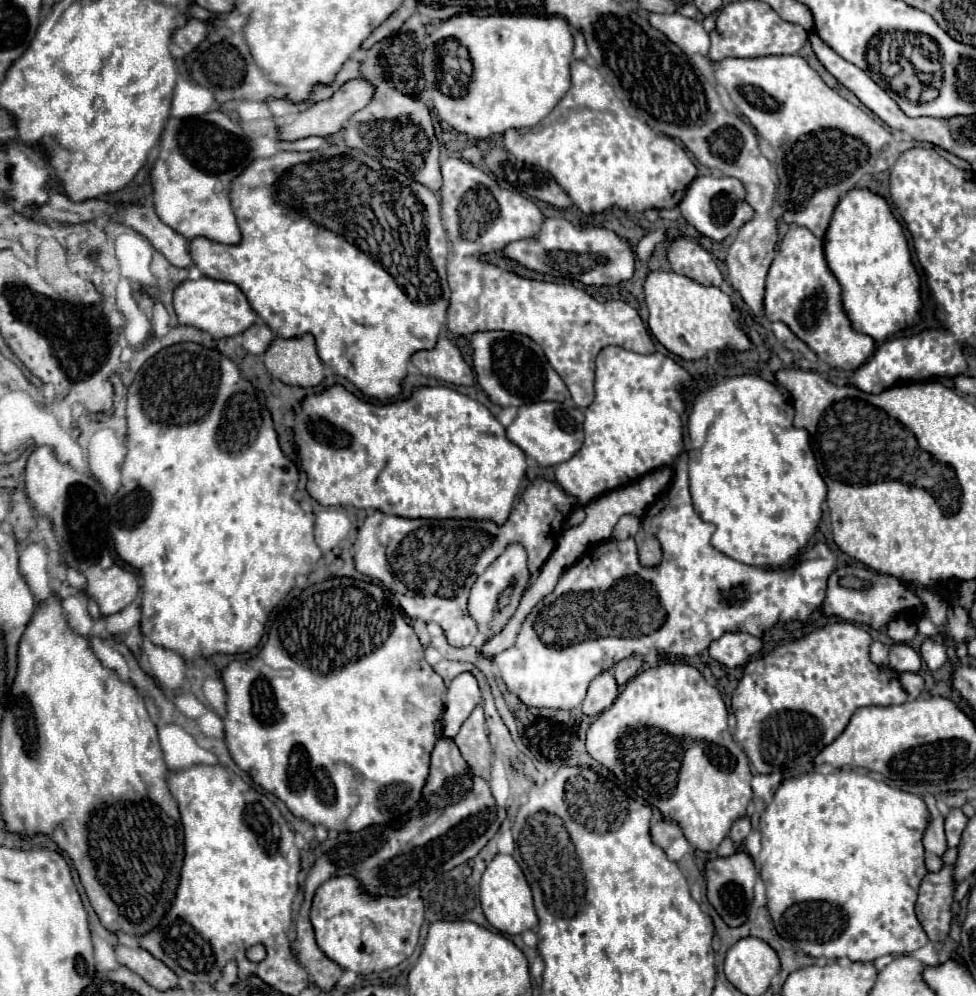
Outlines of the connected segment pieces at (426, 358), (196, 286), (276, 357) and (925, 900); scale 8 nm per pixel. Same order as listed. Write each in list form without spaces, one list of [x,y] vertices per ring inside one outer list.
[[[439,338],[435,348],[417,350],[411,356],[411,362],[425,374],[451,384],[471,386],[475,376],[469,364],[463,360],[459,348],[449,338]]]
[[[205,276],[199,280],[181,282],[175,288],[175,312],[177,312],[179,324],[199,328],[199,330],[211,334],[215,340],[241,334],[251,324],[257,322],[257,314],[251,310],[245,294],[235,284],[211,280]]]
[[[311,334],[295,338],[275,336],[263,354],[263,362],[269,374],[293,386],[317,386],[325,376]]]
[[[943,866],[939,872],[929,872],[919,888],[915,914],[931,942],[945,940],[949,932],[951,896],[955,890],[951,872],[953,872],[951,866]]]

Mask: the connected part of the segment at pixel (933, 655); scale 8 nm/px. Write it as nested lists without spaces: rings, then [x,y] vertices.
[[[925,638],[919,646],[921,650],[921,658],[927,662],[929,670],[937,670],[947,662],[947,654],[945,654],[945,646],[937,640],[937,638]]]

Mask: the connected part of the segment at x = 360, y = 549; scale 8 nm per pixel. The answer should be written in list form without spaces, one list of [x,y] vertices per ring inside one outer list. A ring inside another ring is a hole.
[[[537,476],[525,486],[511,516],[501,526],[493,520],[411,520],[375,510],[359,528],[355,540],[355,566],[361,574],[383,582],[393,592],[416,634],[416,622],[417,627],[438,625],[451,646],[469,646],[477,634],[477,622],[467,610],[475,580],[509,544],[521,544],[525,548],[529,572],[537,574],[555,548],[563,532],[563,522],[575,506],[579,506],[575,496],[567,494],[559,484]],[[437,570],[441,576],[437,576]]]

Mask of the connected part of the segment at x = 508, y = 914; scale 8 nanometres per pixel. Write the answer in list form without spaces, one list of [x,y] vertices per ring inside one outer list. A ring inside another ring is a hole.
[[[497,854],[493,858],[493,862],[487,866],[483,878],[481,878],[481,908],[483,914],[487,918],[487,922],[497,928],[503,934],[515,936],[515,934],[523,934],[525,930],[535,930],[537,928],[537,914],[533,908],[533,896],[531,896],[531,888],[523,876],[521,866],[517,864],[517,860],[513,856],[507,854]]]

